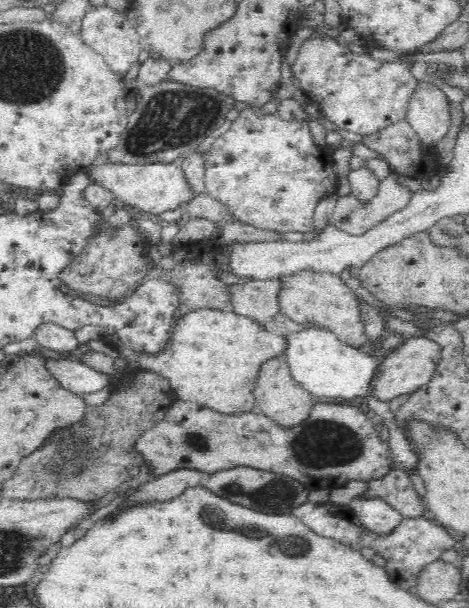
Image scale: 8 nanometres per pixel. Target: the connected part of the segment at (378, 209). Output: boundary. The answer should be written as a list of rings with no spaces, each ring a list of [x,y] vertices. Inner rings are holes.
[[[395,174],[384,178],[380,182],[377,196],[365,207],[352,198],[351,194],[338,197],[331,222],[349,235],[359,235],[402,210],[411,198],[411,190],[401,186],[398,179]]]

